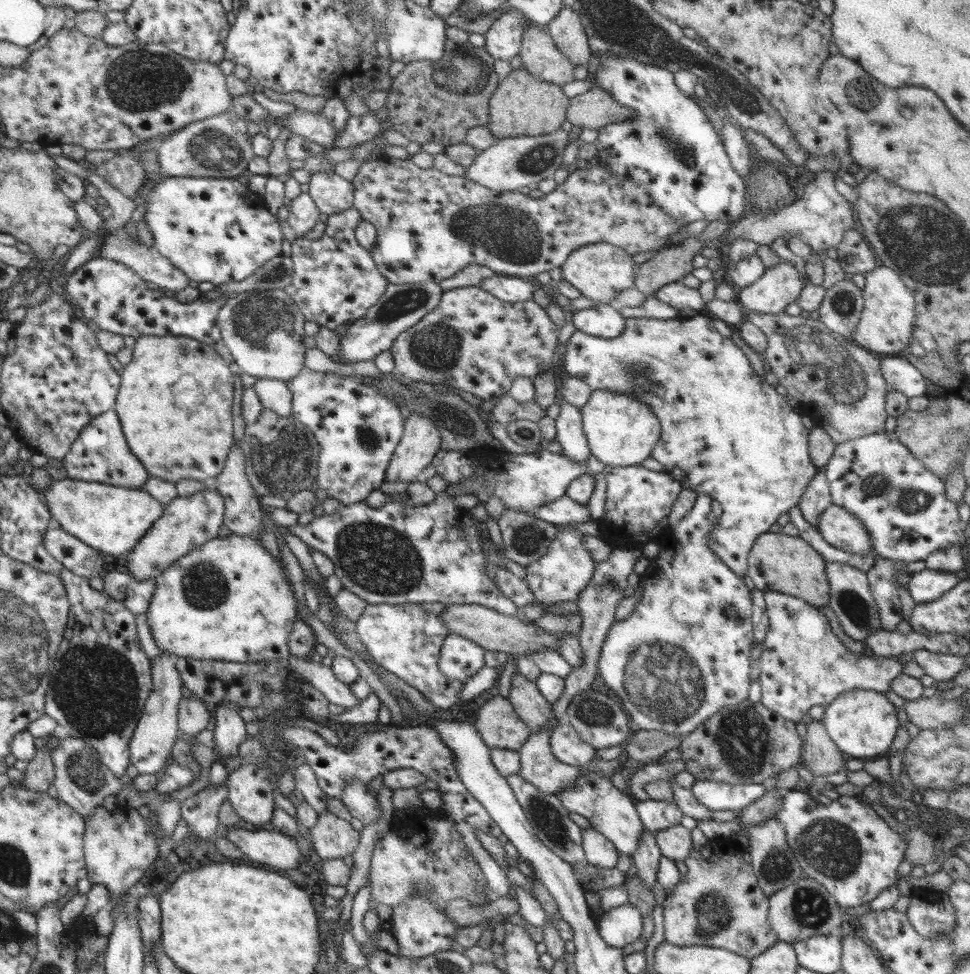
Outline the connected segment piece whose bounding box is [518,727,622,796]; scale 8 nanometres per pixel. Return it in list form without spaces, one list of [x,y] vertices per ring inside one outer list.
[[[548,727],[544,728],[544,730],[540,730],[540,732],[530,734],[529,738],[526,739],[526,742],[522,745],[522,748],[518,751],[519,759],[521,760],[521,767],[518,773],[529,783],[532,783],[538,790],[546,794],[559,796],[560,791],[571,789],[575,785],[575,780],[580,775],[589,776],[590,771],[596,771],[610,781],[610,774],[612,774],[616,768],[622,768],[618,758],[614,760],[601,760],[601,758],[596,756],[590,764],[586,764],[581,768],[575,768],[565,762],[560,762],[551,751],[550,734],[552,732],[553,728]]]

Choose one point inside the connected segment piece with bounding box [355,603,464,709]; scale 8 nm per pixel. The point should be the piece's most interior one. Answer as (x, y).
(405, 640)

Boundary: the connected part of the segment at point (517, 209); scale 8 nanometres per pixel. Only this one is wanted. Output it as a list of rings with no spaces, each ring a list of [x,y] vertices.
[[[390,159],[384,162],[384,160],[366,160],[360,166],[360,170],[353,179],[353,207],[361,214],[361,217],[368,222],[371,222],[376,227],[378,235],[378,241],[376,241],[376,247],[370,251],[372,260],[376,263],[380,274],[389,282],[394,283],[406,283],[416,284],[419,282],[434,281],[439,283],[445,278],[454,276],[456,272],[460,272],[462,268],[469,264],[480,264],[480,266],[486,266],[490,268],[498,275],[508,275],[509,277],[520,277],[521,279],[532,279],[532,276],[537,276],[540,272],[549,272],[562,266],[563,262],[566,262],[568,256],[586,245],[594,245],[598,242],[604,242],[619,248],[622,248],[628,255],[635,255],[642,252],[654,251],[658,252],[666,243],[668,243],[668,237],[672,234],[676,234],[679,230],[677,222],[669,215],[666,214],[656,203],[653,198],[647,193],[640,184],[632,182],[632,180],[624,180],[624,178],[616,178],[614,174],[610,174],[608,170],[604,170],[596,162],[596,166],[590,168],[580,168],[571,171],[570,175],[563,184],[558,184],[556,190],[545,194],[541,198],[531,198],[529,195],[524,195],[520,191],[516,192],[492,192],[492,190],[486,190],[484,186],[472,182],[468,178],[458,176],[447,176],[436,170],[436,168],[430,168],[430,170],[422,170],[415,166],[411,160],[397,160],[398,164],[390,164]]]

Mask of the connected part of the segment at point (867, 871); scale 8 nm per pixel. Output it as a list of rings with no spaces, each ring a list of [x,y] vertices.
[[[783,791],[783,801],[781,804],[781,809],[776,813],[775,816],[786,829],[787,832],[787,843],[791,848],[791,852],[797,857],[797,862],[802,870],[804,876],[814,879],[819,882],[824,888],[836,899],[836,902],[841,907],[851,907],[851,906],[862,906],[862,904],[867,904],[871,900],[874,900],[883,890],[886,890],[889,886],[896,884],[898,868],[904,860],[905,850],[907,847],[908,839],[904,835],[896,832],[888,823],[871,807],[870,804],[863,803],[860,801],[858,796],[842,796],[840,795],[838,799],[834,799],[831,804],[824,805],[820,803],[817,798],[812,797],[810,794],[804,791]]]

